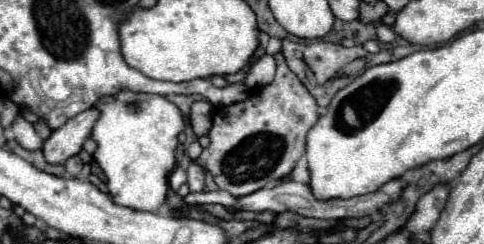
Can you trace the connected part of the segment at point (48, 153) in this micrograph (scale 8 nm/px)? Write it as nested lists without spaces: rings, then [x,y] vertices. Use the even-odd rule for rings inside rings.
[[[90,108],[82,114],[68,120],[62,128],[54,130],[48,140],[44,140],[42,152],[48,164],[64,164],[70,156],[76,156],[82,150],[84,140],[90,136],[90,130],[98,118],[98,110]]]

